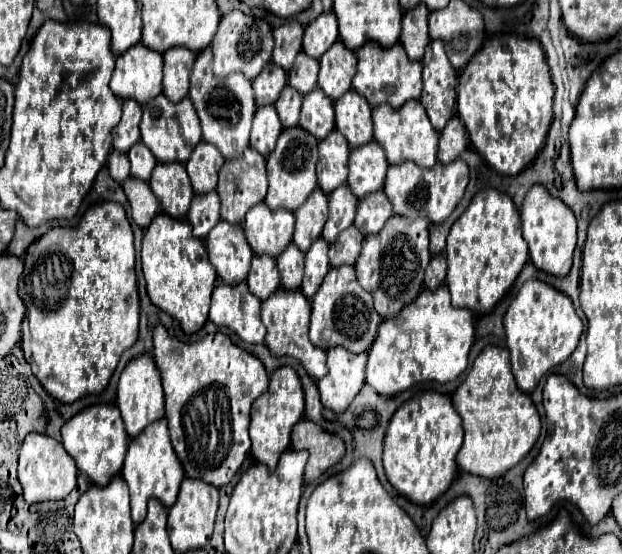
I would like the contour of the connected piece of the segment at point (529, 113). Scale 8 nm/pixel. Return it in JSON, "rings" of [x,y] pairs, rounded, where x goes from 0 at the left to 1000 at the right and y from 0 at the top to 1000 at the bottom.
{"rings":[[[828,63],[793,67],[773,85],[773,92],[767,92],[767,99],[738,132],[735,208],[748,222],[757,262],[767,269],[767,276],[780,283],[783,294],[805,316],[831,316],[834,309],[857,294],[857,287],[876,262],[876,247],[889,215],[889,171],[892,157],[886,146],[883,117],[863,70]]]}

